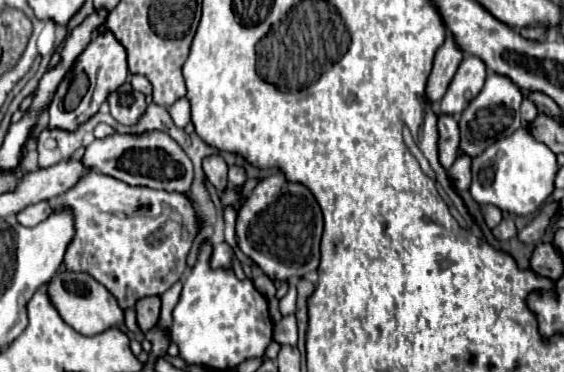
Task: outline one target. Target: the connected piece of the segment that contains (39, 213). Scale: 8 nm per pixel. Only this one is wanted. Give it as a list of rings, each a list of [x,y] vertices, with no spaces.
[[[40,201],[40,203],[34,203],[34,205],[28,205],[22,213],[16,215],[16,221],[24,227],[34,227],[38,225],[40,221],[44,221],[48,215],[52,213],[52,207],[48,201]]]

